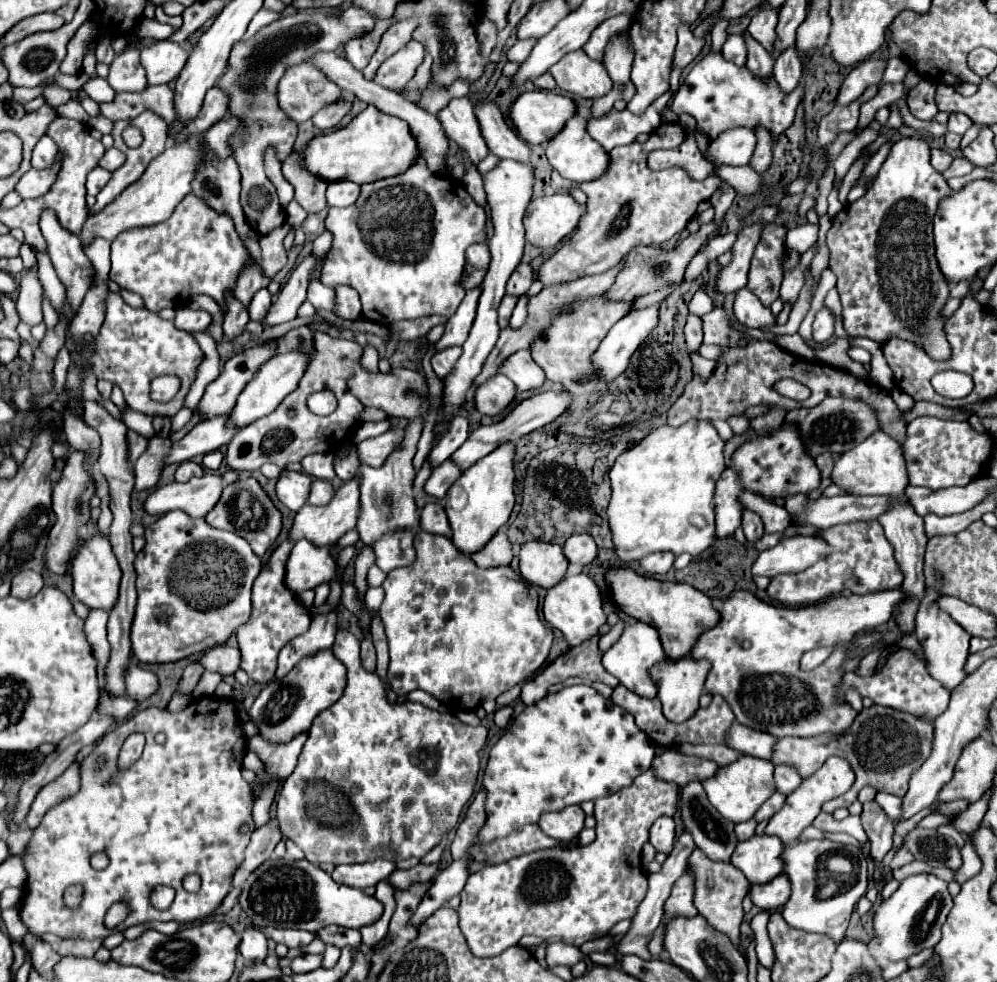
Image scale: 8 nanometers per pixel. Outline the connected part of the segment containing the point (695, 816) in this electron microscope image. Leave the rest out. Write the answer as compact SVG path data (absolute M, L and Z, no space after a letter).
M691 781L681 789L681 797L679 797L679 809L681 809L681 819L683 819L683 827L685 831L693 837L695 845L705 851L707 857L711 857L713 861L729 861L735 845L739 843L733 831L733 823L723 819L723 815L719 815L719 811L715 811L715 807L709 803L707 793L703 791L703 785L699 781Z

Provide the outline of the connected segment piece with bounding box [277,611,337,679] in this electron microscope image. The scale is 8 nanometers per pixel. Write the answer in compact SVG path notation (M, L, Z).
M337 613L317 615L311 621L311 627L307 633L299 635L297 639L289 641L281 653L279 653L279 667L277 667L277 679L285 677L301 659L315 655L317 651L331 649L337 629Z

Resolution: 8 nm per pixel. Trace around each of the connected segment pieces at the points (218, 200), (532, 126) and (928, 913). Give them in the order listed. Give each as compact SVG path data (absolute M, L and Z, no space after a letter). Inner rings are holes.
M225 159L223 163L209 163L195 175L191 181L191 191L195 197L203 199L217 213L225 213L233 219L235 229L241 241L257 240L257 232L245 221L241 203L239 203L239 185L241 173L235 159Z
M529 91L517 97L511 107L511 121L529 145L539 145L551 141L575 113L577 103L571 97L549 91Z
M925 873L903 879L899 889L881 901L873 917L873 933L879 939L881 953L891 961L903 961L923 949L933 949L941 939L941 927L951 907L953 899L943 879Z

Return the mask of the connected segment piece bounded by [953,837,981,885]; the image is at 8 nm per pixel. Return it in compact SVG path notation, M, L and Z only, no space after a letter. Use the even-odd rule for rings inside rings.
M967 837L965 847L961 849L961 857L963 857L963 867L959 867L959 871L955 871L955 877L953 877L953 881L957 881L959 885L963 885L967 879L975 877L981 871L981 861L979 861L969 837Z

